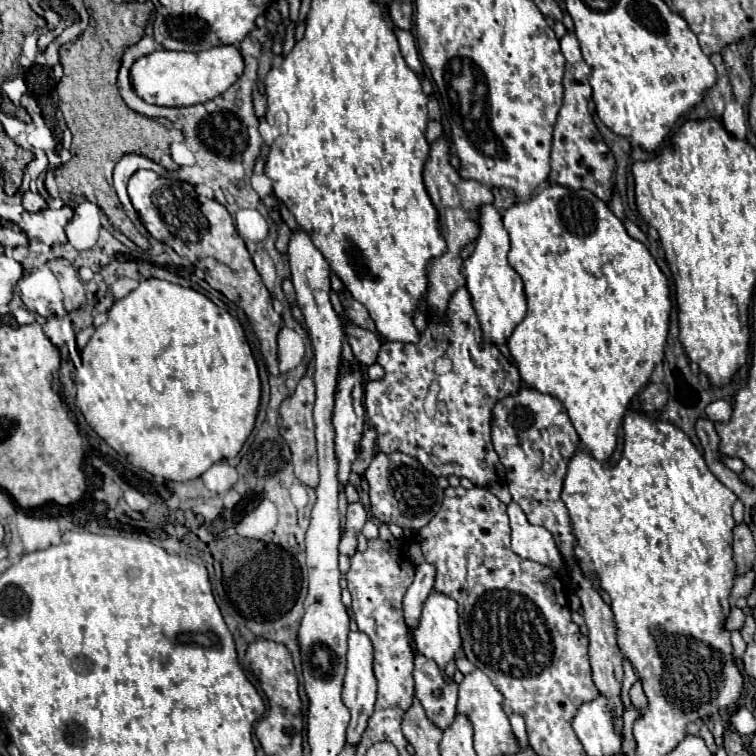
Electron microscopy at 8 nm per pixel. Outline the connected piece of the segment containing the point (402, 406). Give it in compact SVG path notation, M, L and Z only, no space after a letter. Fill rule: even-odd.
M460 287L446 311L446 319L440 319L438 315L428 315L428 329L422 333L420 341L416 345L404 345L404 343L384 343L378 351L376 363L384 369L384 379L380 381L368 381L364 389L364 409L368 423L376 429L376 443L378 449L384 453L402 451L406 455L416 457L432 475L436 477L468 477L474 485L486 487L494 481L504 481L504 467L492 447L490 439L490 421L492 421L492 407L496 401L504 399L506 395L520 389L522 379L518 375L518 369L502 357L498 347L494 345L482 345L482 331L476 317L476 311L472 307L472 299L468 295L466 287ZM436 357L450 357L452 369L444 375L434 373L434 361ZM432 381L436 381L436 403L434 407L426 407L426 395L430 393Z

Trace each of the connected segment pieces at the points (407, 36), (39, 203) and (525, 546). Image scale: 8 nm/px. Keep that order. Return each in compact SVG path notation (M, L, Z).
M396 29L396 37L400 41L400 49L402 49L402 55L404 55L404 61L408 63L408 67L418 77L424 77L424 69L422 69L422 63L420 63L418 49L416 49L416 43L414 43L412 33L410 31L402 31L402 29Z
M24 193L24 197L22 197L22 205L24 205L24 209L26 211L30 211L30 213L36 213L36 211L42 211L42 209L46 209L46 201L40 197L40 195L34 195L34 193Z
M508 503L508 517L512 529L512 551L524 559L552 567L556 573L562 567L562 557L552 535L544 527L530 525L518 503Z

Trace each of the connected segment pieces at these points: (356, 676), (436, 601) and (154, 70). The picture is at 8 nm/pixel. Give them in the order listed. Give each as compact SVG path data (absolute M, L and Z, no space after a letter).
M362 631L348 633L348 671L344 677L342 699L344 699L344 705L350 709L346 743L352 747L358 747L358 741L366 729L366 723L374 711L374 701L376 701L376 679L372 673L372 643L370 643L368 635L364 635Z
M432 591L424 603L420 625L414 631L418 651L424 657L434 659L440 669L456 659L456 653L462 649L456 607L454 599Z
M220 45L200 53L162 49L146 57L140 57L130 69L130 81L136 95L150 105L186 107L186 105L206 103L222 95L242 75L242 69L244 69L244 61L234 45Z

